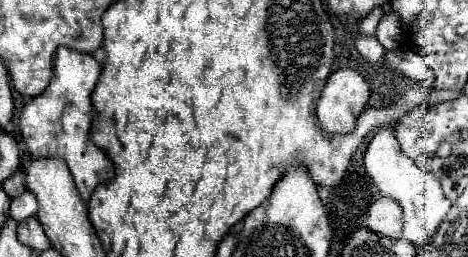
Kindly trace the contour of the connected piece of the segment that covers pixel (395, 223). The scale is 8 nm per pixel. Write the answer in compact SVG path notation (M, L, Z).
M378 198L370 208L364 220L364 226L370 232L376 232L386 238L400 238L402 234L402 212L392 198Z

